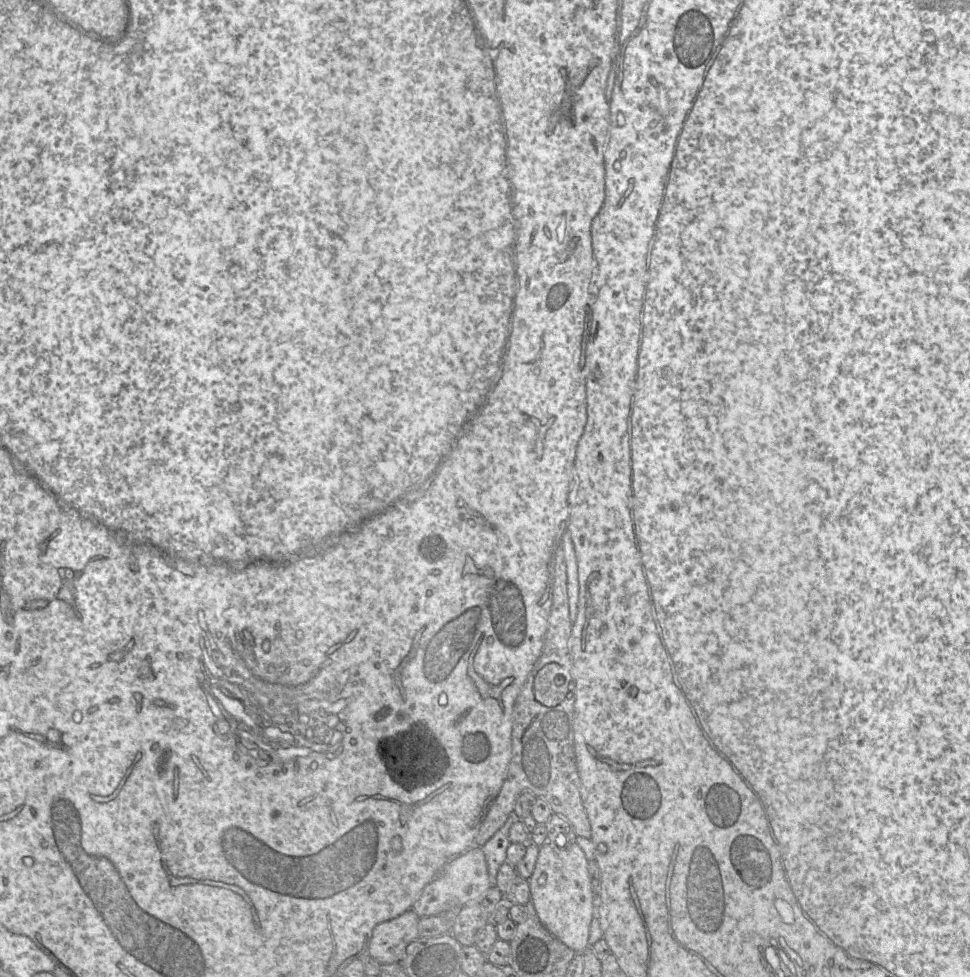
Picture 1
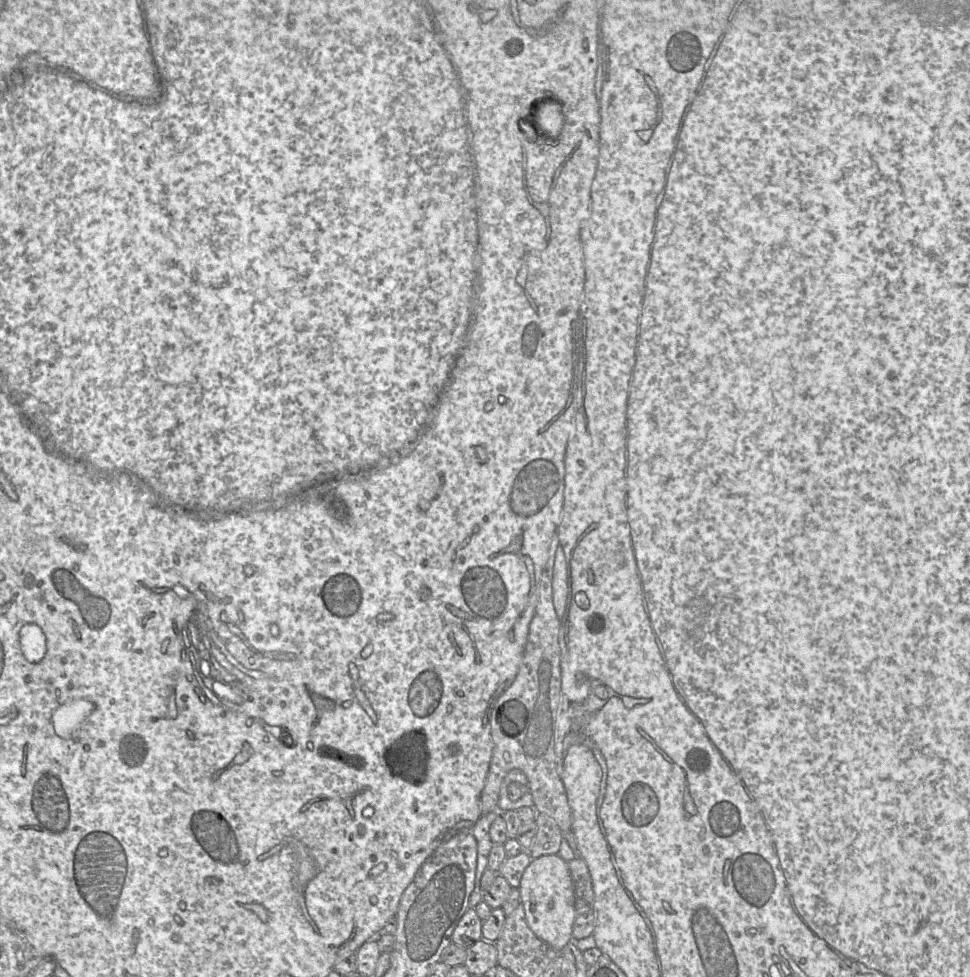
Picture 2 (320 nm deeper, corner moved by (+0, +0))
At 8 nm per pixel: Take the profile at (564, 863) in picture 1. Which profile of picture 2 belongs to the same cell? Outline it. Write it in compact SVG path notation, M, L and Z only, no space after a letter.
M559 855L532 859L524 870L518 889L528 926L538 938L560 952L573 940L575 921L575 891L568 862Z

